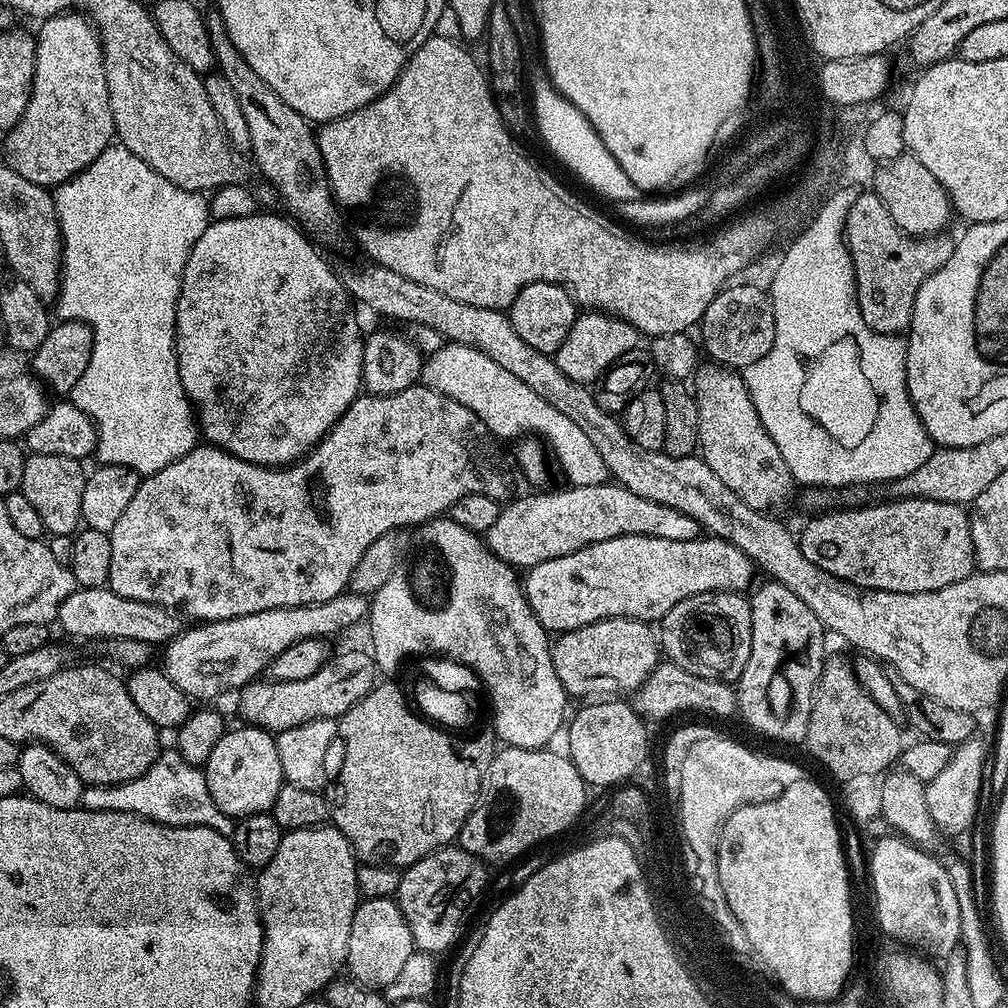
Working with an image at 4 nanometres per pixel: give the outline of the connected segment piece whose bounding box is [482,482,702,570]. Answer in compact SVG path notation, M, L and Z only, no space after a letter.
M605 482L598 486L563 486L557 492L536 490L533 496L520 496L509 499L498 514L494 526L482 534L488 549L504 562L517 570L527 570L542 562L550 562L550 558L562 558L566 554L574 554L574 550L582 550L594 542L606 542L619 536L653 536L654 538L670 538L674 542L690 542L701 539L700 524L690 518L690 514L682 514L682 510L674 510L674 506L662 506L662 502L650 502L650 498L638 498L638 494L630 494L622 485Z

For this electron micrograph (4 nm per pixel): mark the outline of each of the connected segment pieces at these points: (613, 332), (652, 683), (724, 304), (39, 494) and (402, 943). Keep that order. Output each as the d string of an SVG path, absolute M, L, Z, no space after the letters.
M584 310L577 315L574 326L570 326L570 334L566 334L566 342L562 342L562 346L554 353L554 359L558 370L562 370L566 378L588 386L599 381L605 370L618 358L622 358L622 354L637 348L640 340L642 334L630 326L630 322L599 310Z
M671 662L657 664L656 669L641 682L634 693L634 707L641 717L647 718L649 721L668 720L671 716L676 716L679 712L684 711L709 712L712 716L733 717L738 712L736 689L731 683L690 674L686 670L682 670L682 666Z
M732 282L721 288L706 306L704 317L698 325L702 348L713 356L717 365L733 370L743 370L758 362L774 342L774 314L769 293L756 284Z
M32 454L29 455L28 461L26 462L26 470L22 473L22 486L20 491L26 494L26 498L33 504L34 510L38 510L38 514L42 517L42 526L44 527L45 533L51 534L52 536L72 536L73 533L81 527L82 521L80 515L82 514L82 490L84 489L84 482L86 479L86 468L81 461L75 460L74 458L66 458L66 454Z
M391 896L386 898L361 899L356 907L354 923L350 925L350 946L348 947L348 963L346 965L351 979L364 985L369 990L383 990L394 982L406 963L406 958L414 951L410 926L406 926L406 918L400 907Z

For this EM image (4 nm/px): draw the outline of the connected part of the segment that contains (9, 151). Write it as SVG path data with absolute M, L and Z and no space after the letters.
M75 11L58 12L39 25L36 37L36 69L30 90L30 102L26 102L26 114L3 137L2 158L26 182L40 184L51 189L88 168L102 150L113 143L116 127L110 110L110 94L106 86L104 51L100 45L100 33L87 16Z

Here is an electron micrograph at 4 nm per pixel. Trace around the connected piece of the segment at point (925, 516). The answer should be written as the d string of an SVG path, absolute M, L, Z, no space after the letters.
M906 496L903 498L892 498L887 501L889 504L868 504L865 508L861 506L840 506L837 512L833 510L824 510L816 516L801 532L798 532L800 549L814 566L822 566L826 574L834 574L851 584L857 584L863 588L873 588L874 590L886 590L887 592L897 592L898 594L918 594L919 592L937 592L954 582L962 582L967 576L973 575L976 568L976 559L974 558L974 544L970 538L970 522L968 521L968 512L959 504L947 504L937 500L923 500L917 496Z

